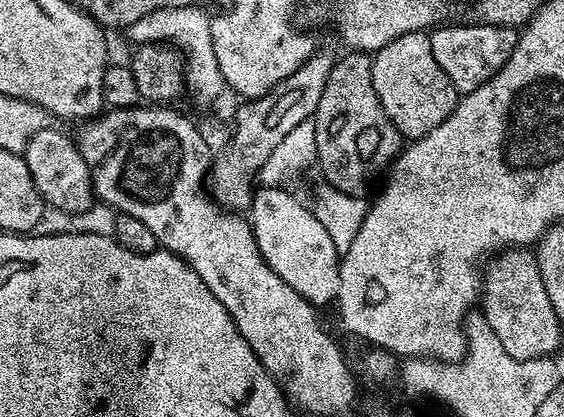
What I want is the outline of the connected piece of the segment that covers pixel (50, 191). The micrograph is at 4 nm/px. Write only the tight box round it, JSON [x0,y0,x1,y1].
[23,126,95,216]

